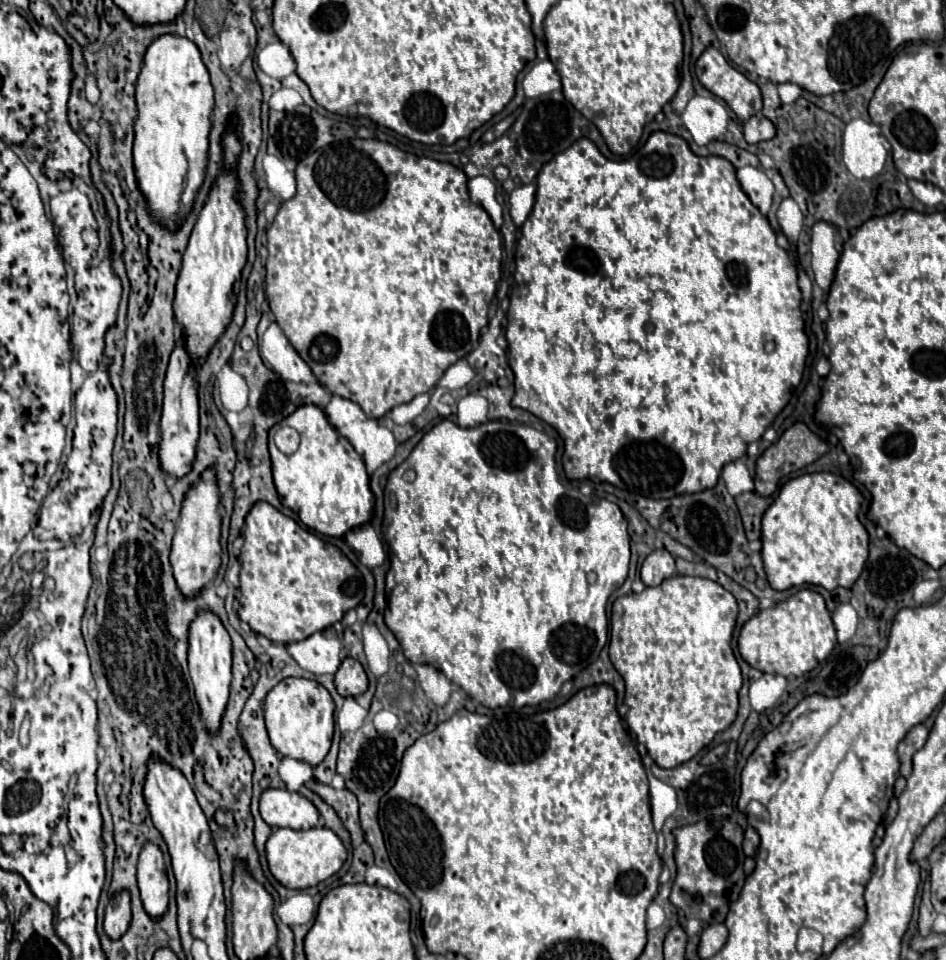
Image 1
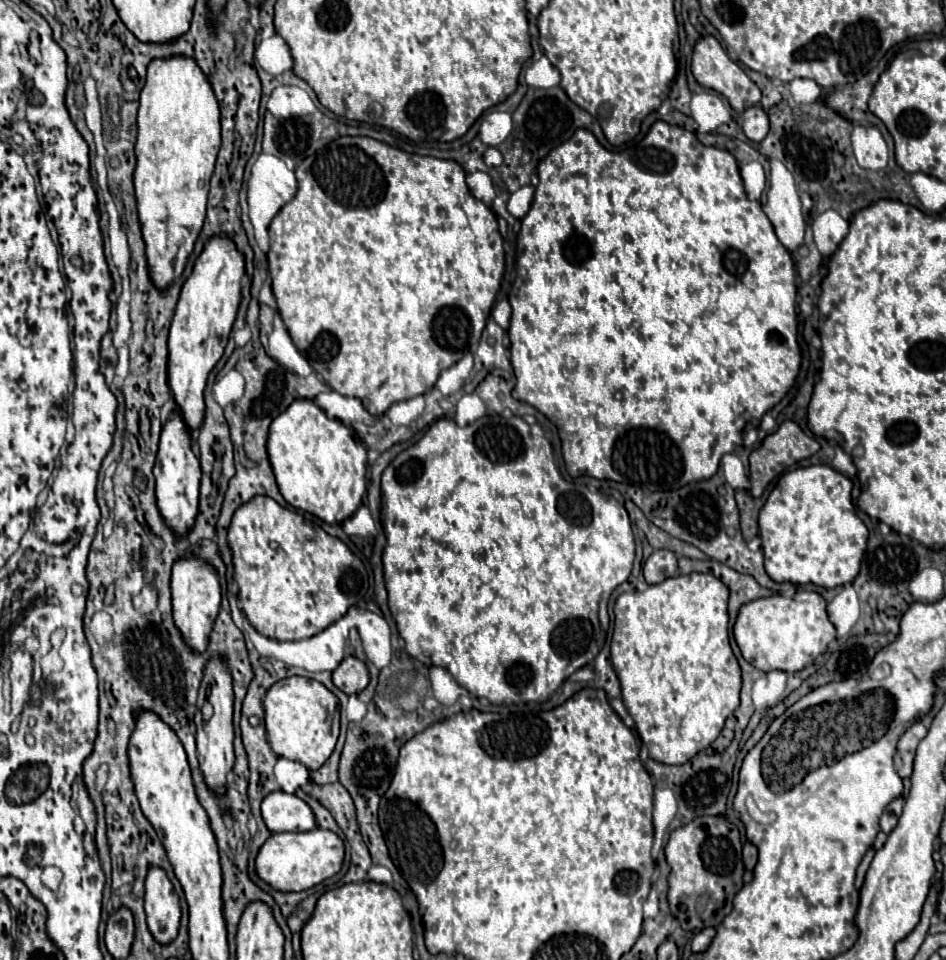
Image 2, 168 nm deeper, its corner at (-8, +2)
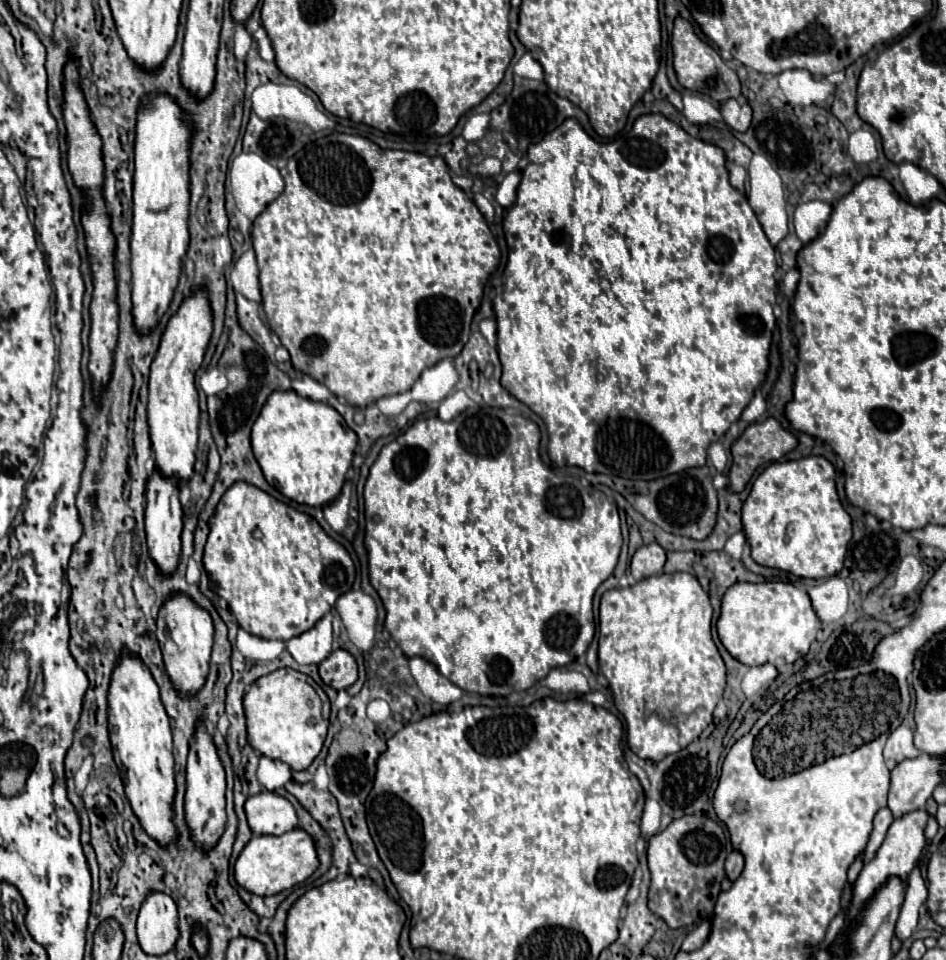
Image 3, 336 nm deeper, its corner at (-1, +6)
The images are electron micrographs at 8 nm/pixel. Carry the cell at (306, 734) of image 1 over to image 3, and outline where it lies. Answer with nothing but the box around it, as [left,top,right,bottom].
[243,669,327,771]

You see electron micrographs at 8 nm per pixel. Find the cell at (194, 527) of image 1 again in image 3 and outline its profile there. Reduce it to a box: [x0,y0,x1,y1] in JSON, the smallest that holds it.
[157,593,213,693]

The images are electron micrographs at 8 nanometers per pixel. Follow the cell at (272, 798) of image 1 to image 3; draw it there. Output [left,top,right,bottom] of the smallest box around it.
[245,791,299,835]

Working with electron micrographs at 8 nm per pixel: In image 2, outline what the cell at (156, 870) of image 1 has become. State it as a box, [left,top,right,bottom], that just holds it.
[146,867,180,943]

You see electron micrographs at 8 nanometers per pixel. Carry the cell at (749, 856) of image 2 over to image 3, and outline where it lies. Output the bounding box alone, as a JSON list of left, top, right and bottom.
[725,851,745,881]

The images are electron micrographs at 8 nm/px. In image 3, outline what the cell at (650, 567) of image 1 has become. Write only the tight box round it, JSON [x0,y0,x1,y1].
[631,543,665,581]

